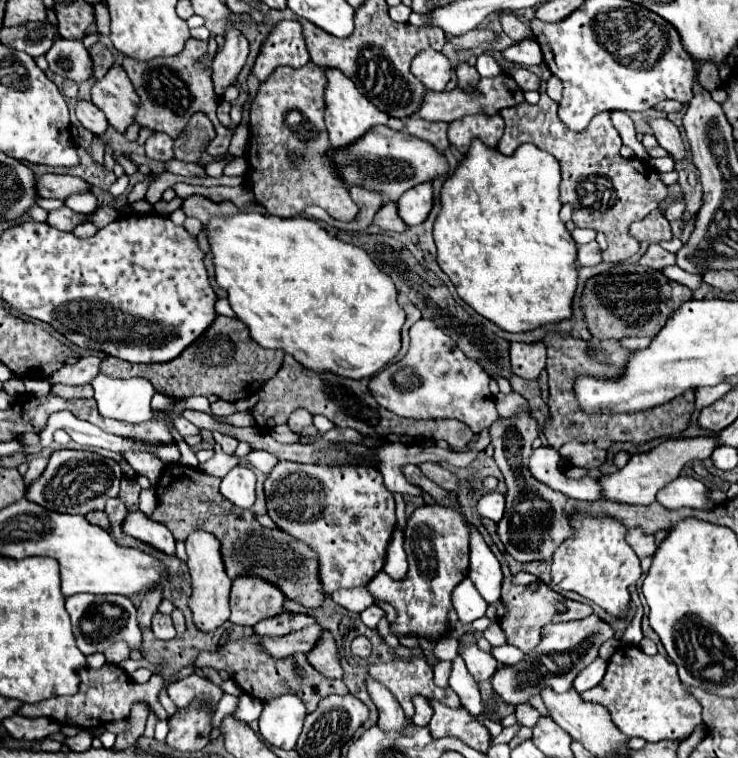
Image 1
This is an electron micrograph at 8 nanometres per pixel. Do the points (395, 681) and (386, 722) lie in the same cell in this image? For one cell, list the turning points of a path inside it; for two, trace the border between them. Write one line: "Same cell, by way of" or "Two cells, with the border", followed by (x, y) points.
Two cells, with the border (368, 675), (371, 675), (375, 680), (381, 681), (387, 686), (395, 695), (405, 716), (410, 719)

